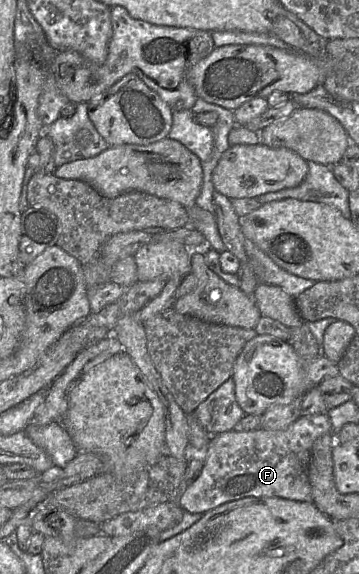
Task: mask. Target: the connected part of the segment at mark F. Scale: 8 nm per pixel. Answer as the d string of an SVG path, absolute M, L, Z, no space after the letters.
M327 414L300 416L284 430L256 429L237 432L234 430L212 435L207 446L205 464L198 477L178 498L184 512L204 514L225 503L248 497L278 497L299 502L313 503L312 489L308 478L308 467L314 442L332 431Z

